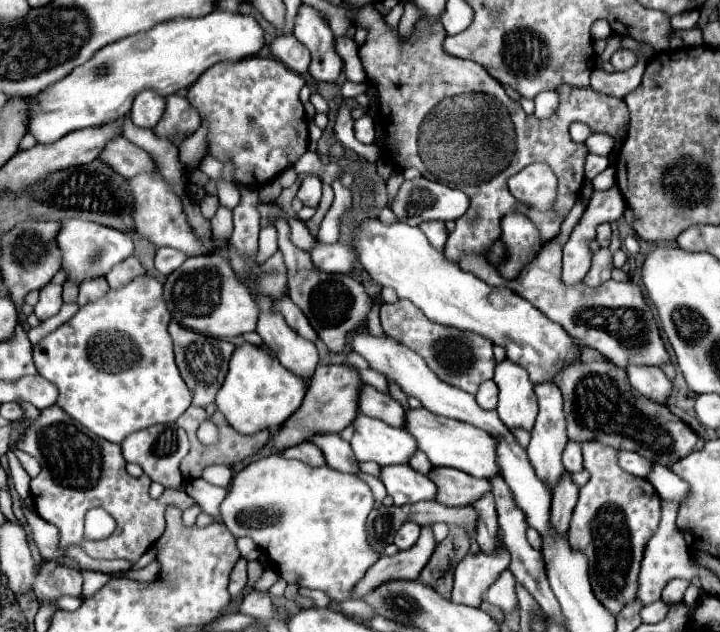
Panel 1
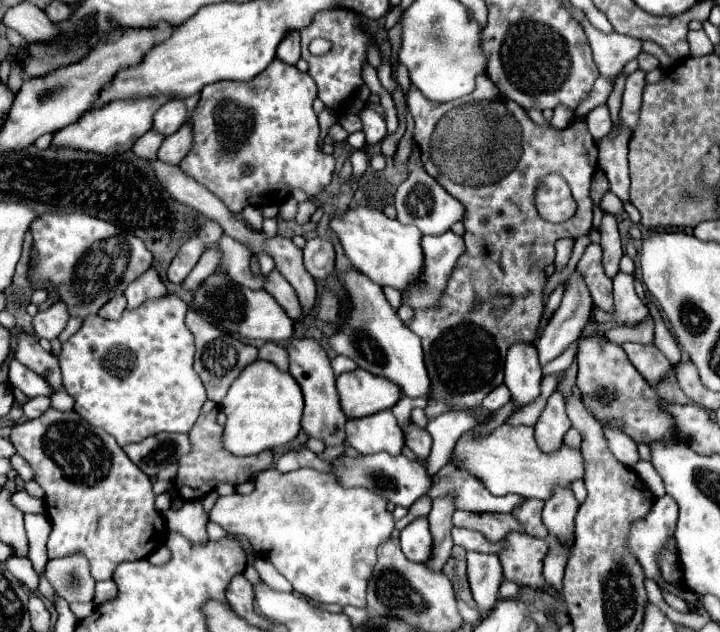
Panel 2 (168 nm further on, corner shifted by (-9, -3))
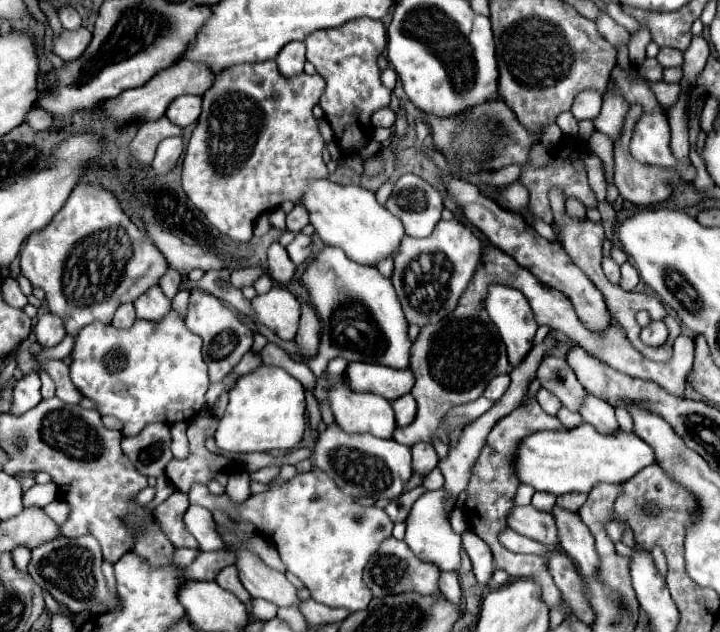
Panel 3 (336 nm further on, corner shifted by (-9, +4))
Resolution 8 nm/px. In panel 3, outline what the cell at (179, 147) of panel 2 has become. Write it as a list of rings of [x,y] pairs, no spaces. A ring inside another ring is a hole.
[[[167,137],[159,143],[157,147],[157,155],[153,159],[153,167],[157,173],[167,173],[169,169],[173,169],[173,165],[179,161],[181,153],[183,153],[185,145],[181,137]]]

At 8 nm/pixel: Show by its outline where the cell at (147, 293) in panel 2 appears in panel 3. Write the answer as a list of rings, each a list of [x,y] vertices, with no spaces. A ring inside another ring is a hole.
[[[155,285],[155,287],[147,289],[147,293],[143,293],[143,297],[135,299],[135,309],[137,309],[139,319],[157,321],[171,309],[171,299],[165,297],[165,293],[159,289],[159,285]]]

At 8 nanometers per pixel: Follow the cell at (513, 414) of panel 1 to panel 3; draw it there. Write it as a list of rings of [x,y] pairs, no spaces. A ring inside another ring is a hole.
[[[491,285],[485,299],[485,309],[507,345],[511,367],[519,365],[531,351],[537,331],[537,323],[527,299],[517,289]]]

